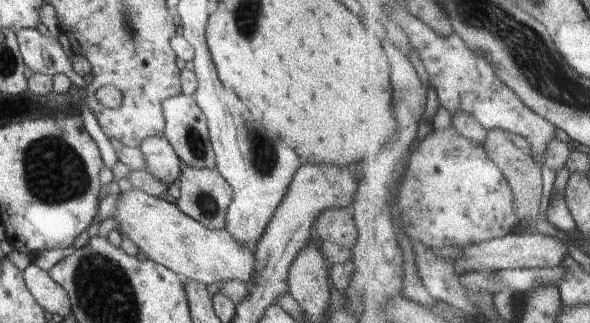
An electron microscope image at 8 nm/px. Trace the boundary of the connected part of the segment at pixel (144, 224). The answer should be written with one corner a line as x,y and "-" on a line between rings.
136,188
118,196
117,209
112,217
119,223
119,233
131,239
148,260
205,286
217,281
235,280
245,284
251,281
255,272
254,251
233,239
227,228
207,229
185,215
177,204
167,203

